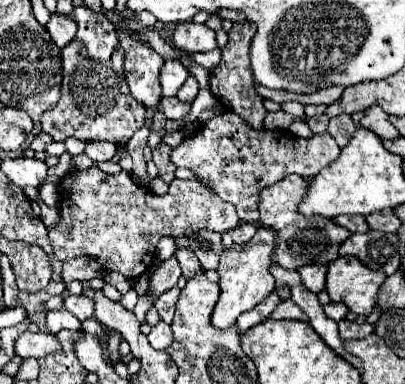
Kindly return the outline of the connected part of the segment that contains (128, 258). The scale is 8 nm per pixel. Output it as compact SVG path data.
M98 166L84 172L70 172L58 186L60 220L48 230L54 256L60 262L90 256L102 270L120 272L136 280L150 270L156 260L156 244L162 236L184 236L186 230L214 230L224 234L240 222L230 202L220 200L198 180L172 180L164 196L156 196L148 186L138 186L128 172L104 174Z

